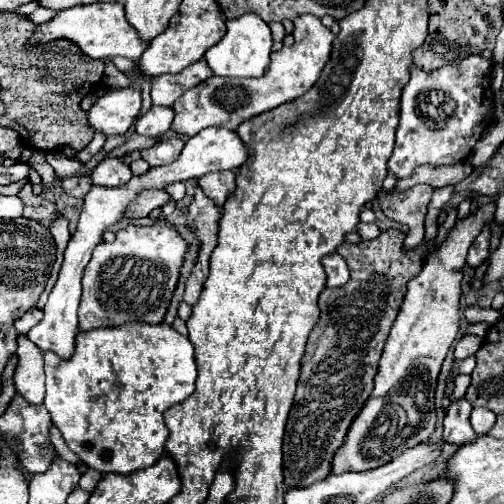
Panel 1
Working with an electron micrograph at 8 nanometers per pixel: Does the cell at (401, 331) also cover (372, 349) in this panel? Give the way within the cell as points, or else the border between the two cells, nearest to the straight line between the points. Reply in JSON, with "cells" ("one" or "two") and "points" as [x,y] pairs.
{"cells":"two","points":[[366,404],[375,386],[374,380],[378,373],[380,358],[382,357],[386,340],[406,297],[408,282],[414,278]]}

